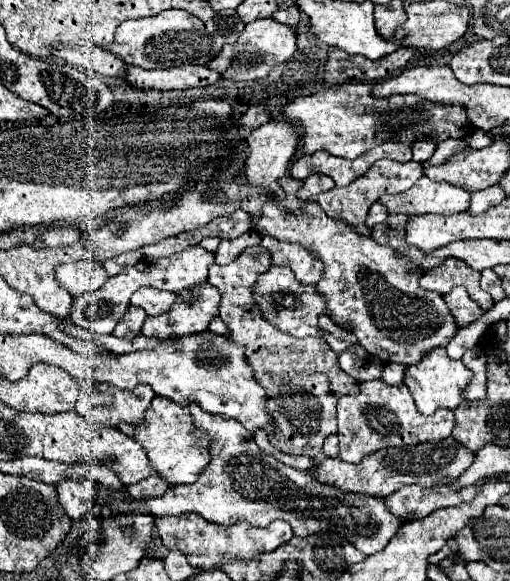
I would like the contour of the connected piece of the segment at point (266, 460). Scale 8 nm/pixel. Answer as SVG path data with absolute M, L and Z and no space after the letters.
M196 402L188 408L194 418L194 430L210 438L210 466L202 470L194 484L170 486L162 496L136 500L136 504L148 514L180 516L184 512L196 512L202 514L208 522L220 526L248 522L258 528L268 526L272 520L286 520L296 536L334 530L368 556L380 552L400 528L402 520L388 514L382 498L350 494L326 486L312 474L302 474L300 470L284 466L270 454L262 452L256 446L252 434L240 422L212 416L198 408Z

